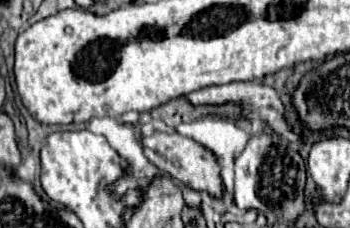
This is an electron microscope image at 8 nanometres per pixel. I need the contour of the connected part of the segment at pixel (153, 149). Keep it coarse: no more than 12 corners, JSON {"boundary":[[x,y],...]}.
{"boundary":[[179,133],[141,139],[145,157],[193,191],[223,197],[221,163]]}

